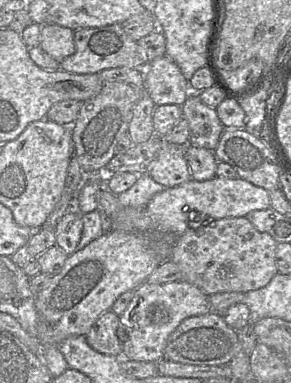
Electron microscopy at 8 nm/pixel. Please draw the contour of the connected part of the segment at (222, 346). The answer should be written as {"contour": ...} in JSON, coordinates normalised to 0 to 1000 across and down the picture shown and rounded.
{"contour":[[[729,812],[632,833],[577,880],[560,935],[653,953],[742,956],[784,950],[818,916],[814,864],[777,843],[759,817]]]}

